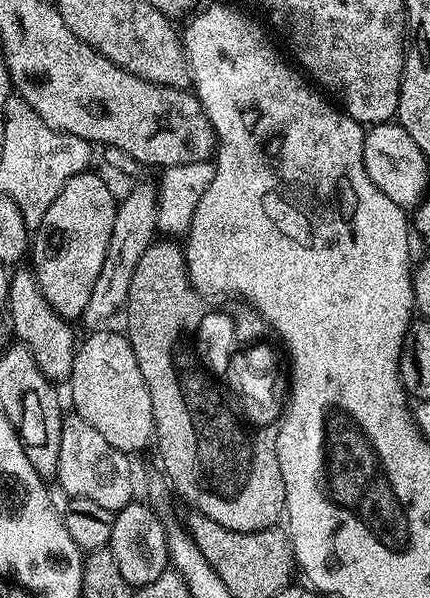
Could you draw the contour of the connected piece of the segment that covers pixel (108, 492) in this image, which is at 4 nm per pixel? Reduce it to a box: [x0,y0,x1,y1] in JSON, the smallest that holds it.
[55,414,133,514]

